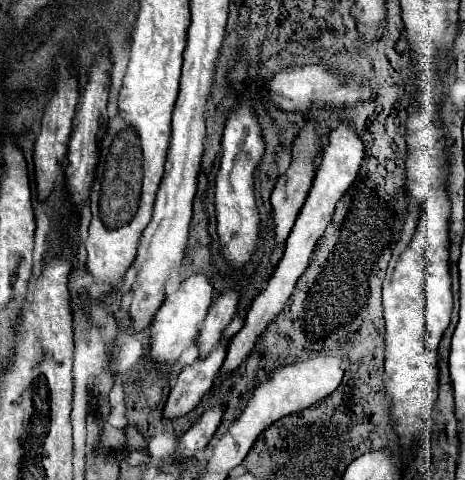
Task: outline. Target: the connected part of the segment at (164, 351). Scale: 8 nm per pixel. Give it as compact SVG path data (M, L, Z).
M194 273L190 275L186 281L182 281L182 285L178 287L178 291L174 291L158 309L158 313L154 315L152 321L152 349L150 349L150 357L154 361L164 361L164 363L176 363L180 359L180 353L194 343L198 331L200 331L200 323L204 321L208 307L212 303L214 297L214 287L212 287L212 279L204 273Z

